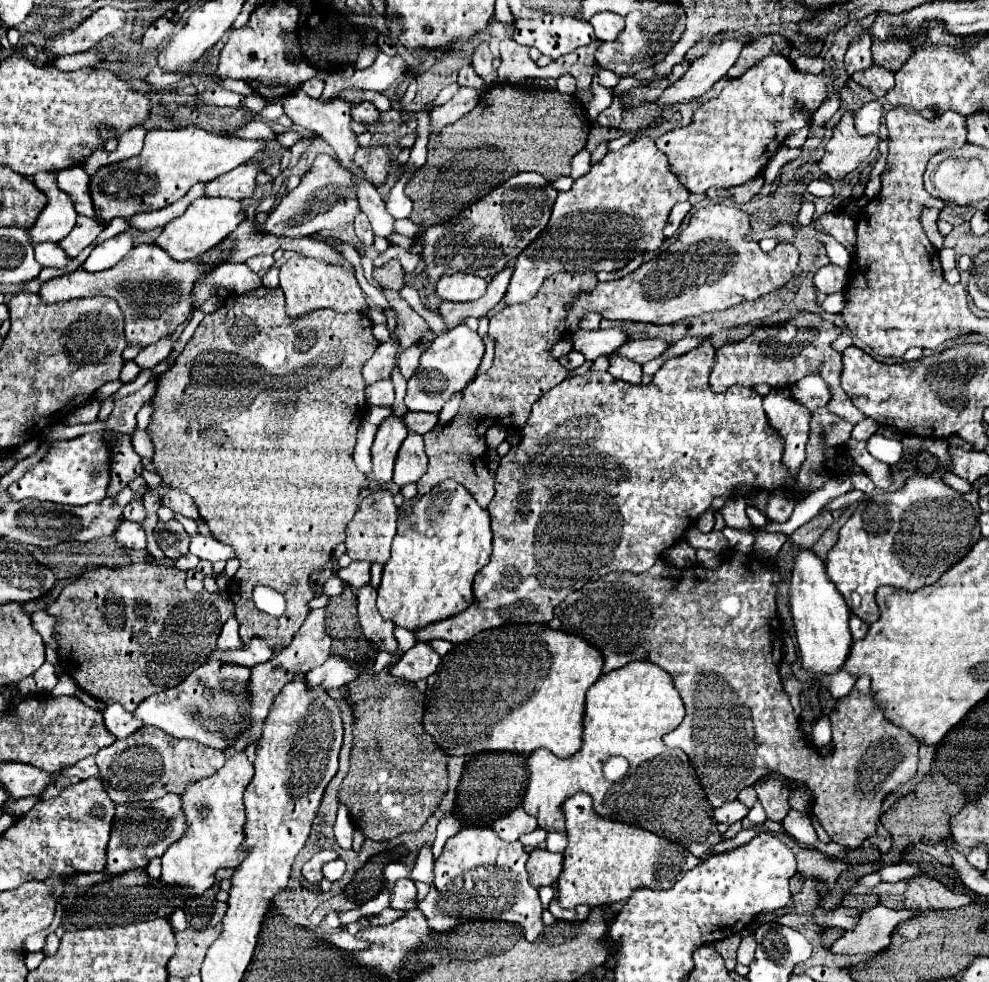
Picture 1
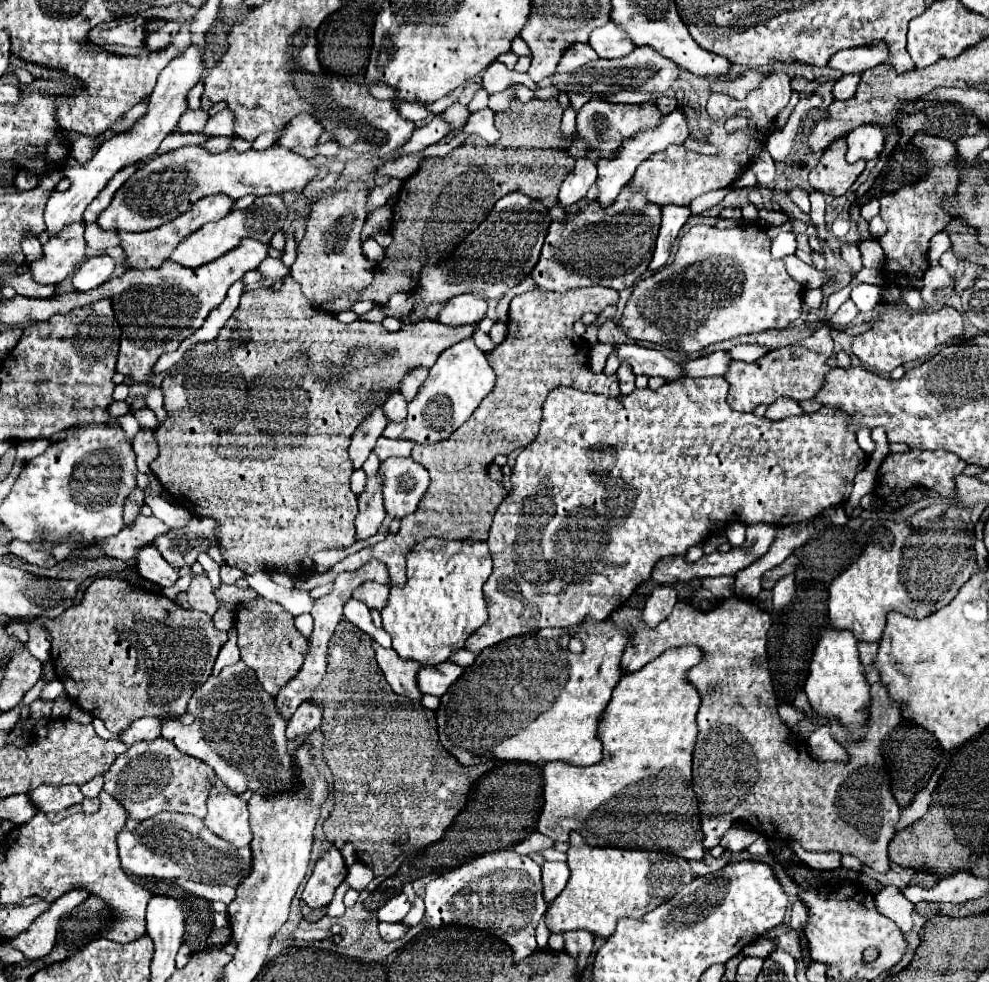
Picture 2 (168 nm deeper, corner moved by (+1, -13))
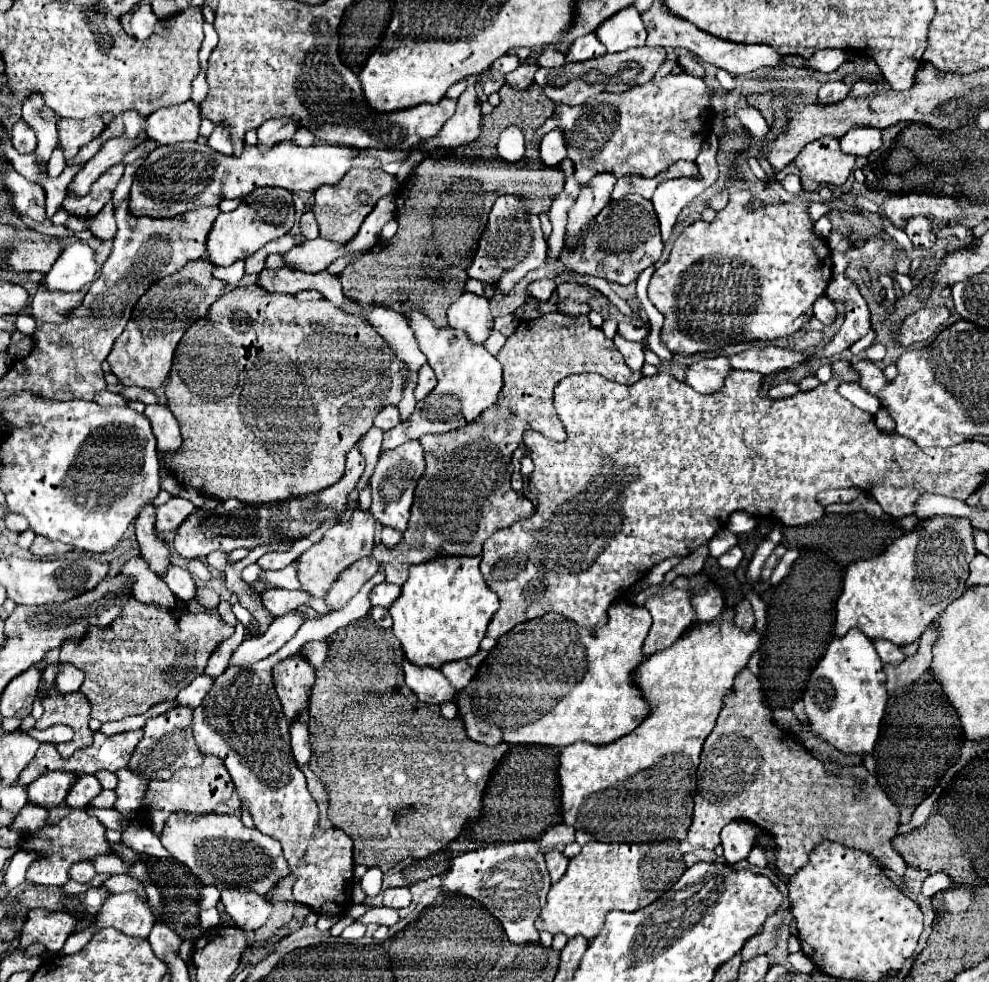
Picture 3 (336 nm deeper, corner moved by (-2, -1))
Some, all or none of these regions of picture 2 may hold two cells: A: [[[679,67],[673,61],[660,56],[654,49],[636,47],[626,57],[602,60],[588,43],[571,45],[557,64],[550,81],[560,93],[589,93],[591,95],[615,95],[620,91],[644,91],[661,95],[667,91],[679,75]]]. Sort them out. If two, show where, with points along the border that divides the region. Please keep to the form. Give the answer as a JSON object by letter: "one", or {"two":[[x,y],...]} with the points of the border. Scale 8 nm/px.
{"A":{"two":[[600,59],[590,60],[571,72],[556,72]]}}

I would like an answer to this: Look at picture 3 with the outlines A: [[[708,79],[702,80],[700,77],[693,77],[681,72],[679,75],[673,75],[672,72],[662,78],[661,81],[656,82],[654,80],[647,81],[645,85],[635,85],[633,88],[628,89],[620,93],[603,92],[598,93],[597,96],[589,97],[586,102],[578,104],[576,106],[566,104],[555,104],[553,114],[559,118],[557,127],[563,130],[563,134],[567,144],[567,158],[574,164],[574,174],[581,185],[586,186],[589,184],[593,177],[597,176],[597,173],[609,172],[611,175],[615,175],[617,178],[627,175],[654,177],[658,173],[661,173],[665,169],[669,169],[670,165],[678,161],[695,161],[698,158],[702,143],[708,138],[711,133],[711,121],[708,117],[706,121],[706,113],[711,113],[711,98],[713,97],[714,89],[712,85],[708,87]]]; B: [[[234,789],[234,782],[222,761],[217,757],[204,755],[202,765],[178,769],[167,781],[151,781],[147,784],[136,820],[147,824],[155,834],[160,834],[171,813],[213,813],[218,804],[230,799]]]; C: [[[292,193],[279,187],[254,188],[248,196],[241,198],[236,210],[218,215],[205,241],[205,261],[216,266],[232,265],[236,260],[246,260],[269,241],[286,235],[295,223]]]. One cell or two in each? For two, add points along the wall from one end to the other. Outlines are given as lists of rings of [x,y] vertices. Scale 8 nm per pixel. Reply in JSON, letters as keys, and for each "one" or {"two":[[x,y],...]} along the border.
{"A":"one","B":"one","C":"one"}

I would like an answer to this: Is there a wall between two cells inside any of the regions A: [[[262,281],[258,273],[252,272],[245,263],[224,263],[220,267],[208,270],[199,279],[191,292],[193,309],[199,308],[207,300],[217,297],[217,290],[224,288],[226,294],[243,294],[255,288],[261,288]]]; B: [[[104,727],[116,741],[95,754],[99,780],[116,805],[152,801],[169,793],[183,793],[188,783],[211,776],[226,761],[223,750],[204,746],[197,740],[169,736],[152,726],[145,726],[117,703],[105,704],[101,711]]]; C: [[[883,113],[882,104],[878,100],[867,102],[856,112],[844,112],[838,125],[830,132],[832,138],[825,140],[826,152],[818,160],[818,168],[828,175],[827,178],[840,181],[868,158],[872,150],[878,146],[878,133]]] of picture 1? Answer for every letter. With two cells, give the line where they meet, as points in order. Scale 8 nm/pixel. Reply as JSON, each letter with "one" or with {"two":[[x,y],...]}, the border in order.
{"A":"one","B":{"two":[[142,724],[126,737],[116,739]]},"C":{"two":[[855,112],[855,128],[863,134],[873,133],[877,135]]}}

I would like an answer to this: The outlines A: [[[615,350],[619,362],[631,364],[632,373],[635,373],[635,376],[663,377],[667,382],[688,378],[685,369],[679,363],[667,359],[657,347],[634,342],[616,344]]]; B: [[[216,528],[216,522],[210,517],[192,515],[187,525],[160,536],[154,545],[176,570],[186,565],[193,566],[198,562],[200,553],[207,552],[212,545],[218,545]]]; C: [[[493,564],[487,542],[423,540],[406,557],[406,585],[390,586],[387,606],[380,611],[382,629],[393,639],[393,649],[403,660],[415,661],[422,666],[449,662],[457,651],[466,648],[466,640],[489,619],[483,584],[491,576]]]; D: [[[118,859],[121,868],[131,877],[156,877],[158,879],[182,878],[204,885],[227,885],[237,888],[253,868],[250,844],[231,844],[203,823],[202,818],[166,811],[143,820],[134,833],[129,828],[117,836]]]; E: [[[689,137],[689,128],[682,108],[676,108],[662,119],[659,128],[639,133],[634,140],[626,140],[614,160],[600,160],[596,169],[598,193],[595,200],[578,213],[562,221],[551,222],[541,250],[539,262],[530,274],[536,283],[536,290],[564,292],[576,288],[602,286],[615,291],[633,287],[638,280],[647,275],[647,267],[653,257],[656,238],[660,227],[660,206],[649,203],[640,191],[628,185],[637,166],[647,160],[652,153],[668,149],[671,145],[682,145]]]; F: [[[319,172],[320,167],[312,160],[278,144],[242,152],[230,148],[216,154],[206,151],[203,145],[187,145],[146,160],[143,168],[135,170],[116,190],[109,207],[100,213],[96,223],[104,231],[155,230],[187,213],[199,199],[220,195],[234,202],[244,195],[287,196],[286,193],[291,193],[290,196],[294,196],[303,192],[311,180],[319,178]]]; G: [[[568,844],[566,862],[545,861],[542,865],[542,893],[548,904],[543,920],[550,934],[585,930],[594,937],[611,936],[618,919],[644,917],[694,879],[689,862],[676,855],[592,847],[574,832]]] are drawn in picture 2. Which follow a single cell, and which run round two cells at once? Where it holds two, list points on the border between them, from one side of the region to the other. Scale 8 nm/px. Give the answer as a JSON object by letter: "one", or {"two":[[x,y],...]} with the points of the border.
{"A":"one","B":"one","C":"one","D":"one","E":{"two":[[627,185],[621,188],[614,202],[608,207],[599,207],[594,200]]},"F":"one","G":{"two":[[566,862],[565,864],[569,869],[566,885],[551,902],[547,903]]}}

